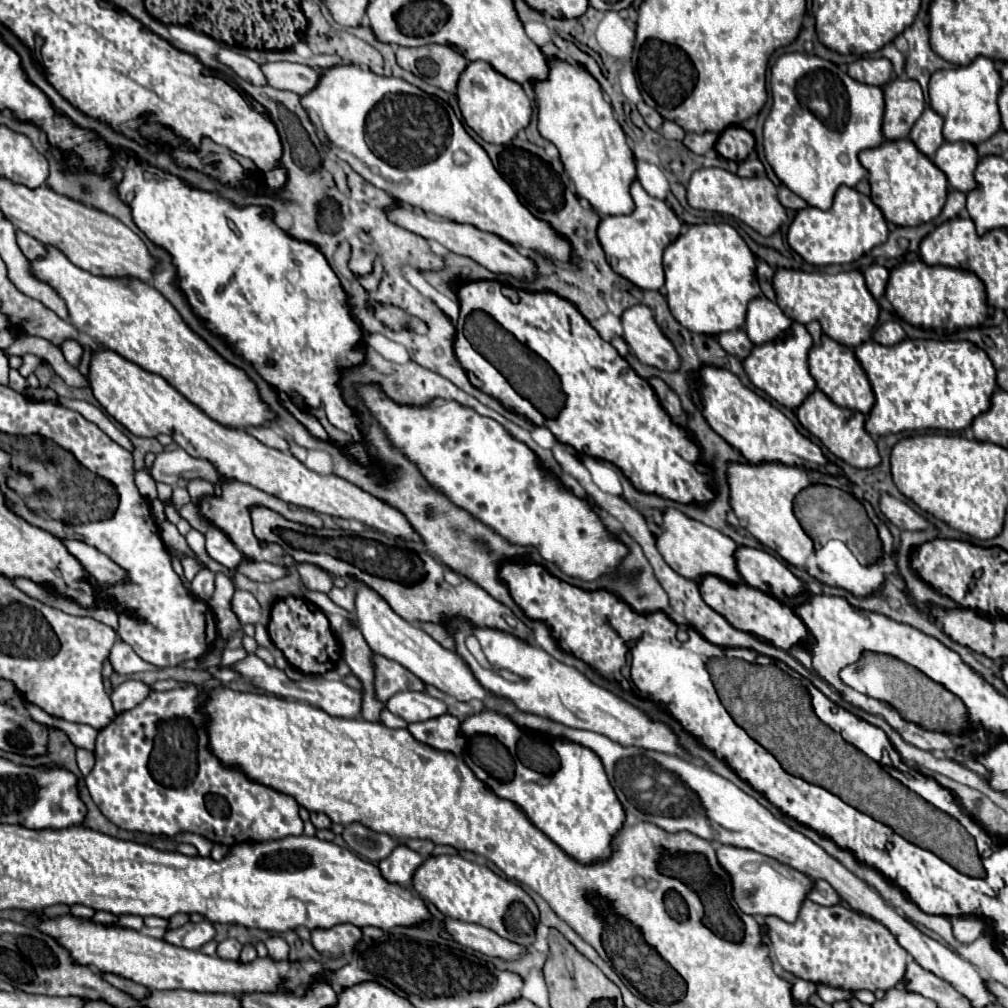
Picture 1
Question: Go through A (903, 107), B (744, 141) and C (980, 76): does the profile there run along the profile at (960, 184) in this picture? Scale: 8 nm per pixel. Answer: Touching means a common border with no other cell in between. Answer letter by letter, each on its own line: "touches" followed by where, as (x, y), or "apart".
A: apart
B: apart
C: touches (961, 140)

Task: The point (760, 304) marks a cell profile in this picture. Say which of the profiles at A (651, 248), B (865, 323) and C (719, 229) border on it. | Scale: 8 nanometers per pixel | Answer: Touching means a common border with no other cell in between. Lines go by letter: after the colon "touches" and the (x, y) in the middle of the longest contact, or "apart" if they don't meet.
A: apart
B: touches (783, 312)
C: touches (746, 308)

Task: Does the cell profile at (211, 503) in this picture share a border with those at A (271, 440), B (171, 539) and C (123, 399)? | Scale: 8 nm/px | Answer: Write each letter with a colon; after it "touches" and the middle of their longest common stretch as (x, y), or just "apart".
A: apart
B: apart
C: touches (270, 494)

